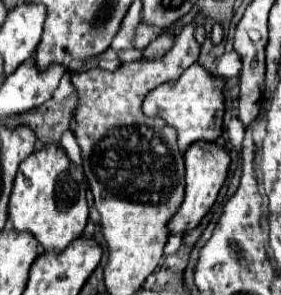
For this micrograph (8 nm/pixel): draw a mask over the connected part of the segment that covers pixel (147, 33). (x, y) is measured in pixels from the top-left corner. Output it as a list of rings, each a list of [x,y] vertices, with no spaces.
[[[141,23],[141,25],[137,27],[137,37],[135,37],[133,47],[137,47],[137,49],[145,49],[145,47],[149,45],[149,41],[153,41],[159,33],[161,33],[161,29],[157,29],[157,27],[147,27],[147,25]]]

